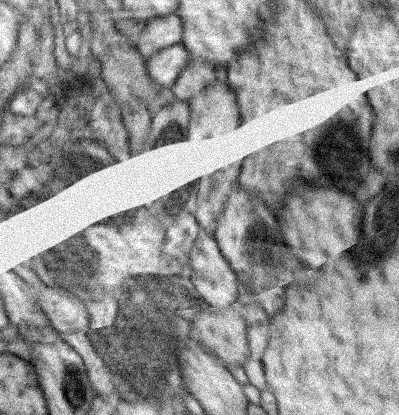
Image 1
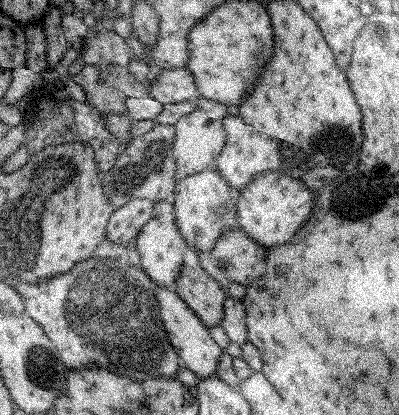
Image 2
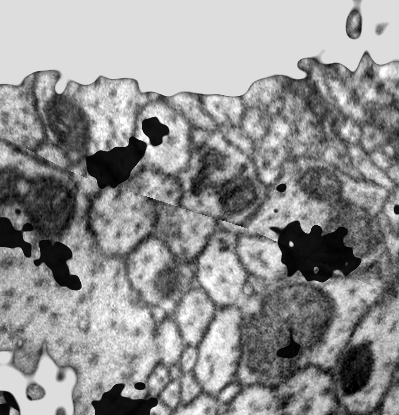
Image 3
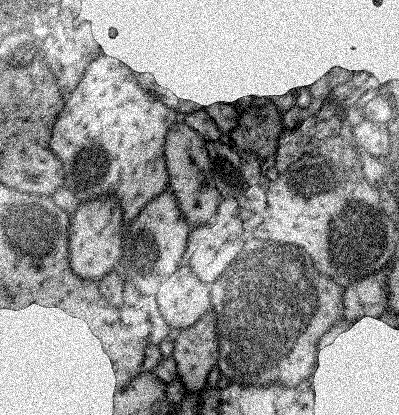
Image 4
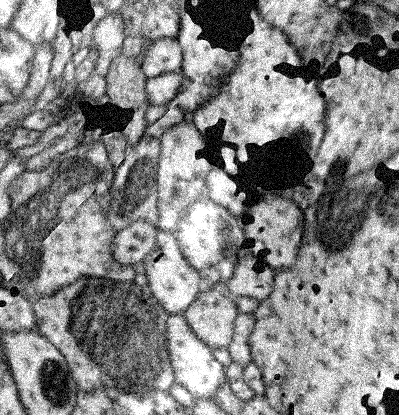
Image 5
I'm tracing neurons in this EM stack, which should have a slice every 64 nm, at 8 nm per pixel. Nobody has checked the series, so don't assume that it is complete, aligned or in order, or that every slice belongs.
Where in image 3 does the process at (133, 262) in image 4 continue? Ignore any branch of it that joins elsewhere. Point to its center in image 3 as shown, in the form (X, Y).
(186, 219)

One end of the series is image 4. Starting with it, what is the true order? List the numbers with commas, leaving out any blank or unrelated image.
4, 1, 5, 2, 3

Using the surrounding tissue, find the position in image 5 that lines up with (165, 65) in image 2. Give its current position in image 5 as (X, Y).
(156, 30)

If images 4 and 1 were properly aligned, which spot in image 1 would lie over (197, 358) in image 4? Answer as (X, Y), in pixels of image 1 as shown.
(219, 399)

